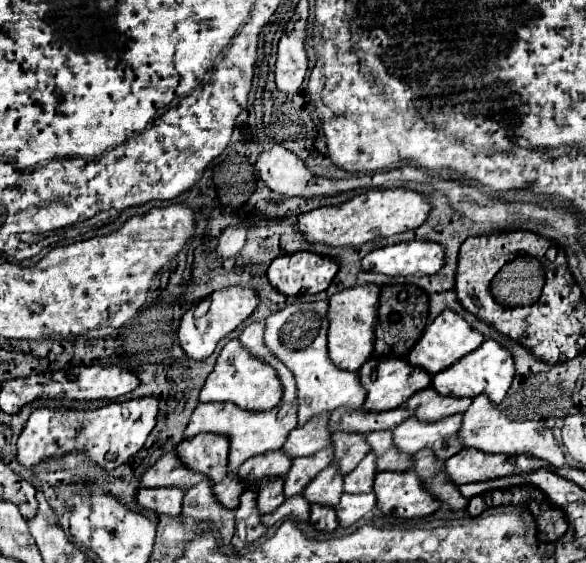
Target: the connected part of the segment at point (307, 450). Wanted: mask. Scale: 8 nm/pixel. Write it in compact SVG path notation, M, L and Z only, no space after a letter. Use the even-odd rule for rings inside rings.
M328 417L324 419L312 419L312 423L306 423L304 427L296 427L290 431L282 451L296 459L296 457L308 457L316 451L322 451L330 445L330 431L328 431Z

